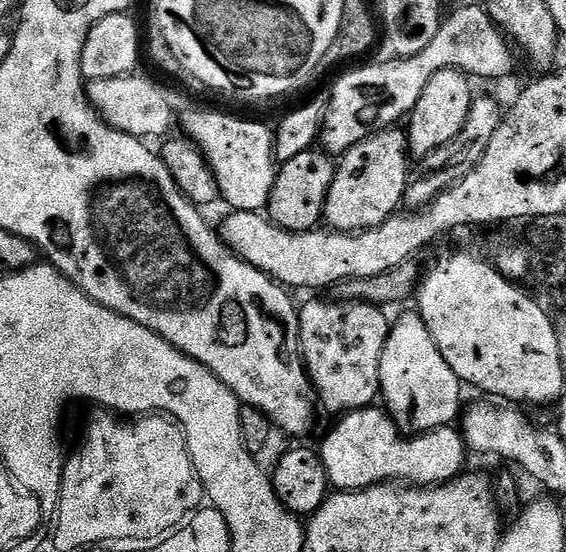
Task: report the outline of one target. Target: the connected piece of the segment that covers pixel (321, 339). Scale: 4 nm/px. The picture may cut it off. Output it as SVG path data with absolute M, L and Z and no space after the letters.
M311 299L299 307L299 340L318 406L334 417L342 417L348 411L362 411L380 398L381 353L391 332L392 320L387 319L382 306L373 303L334 302Z

